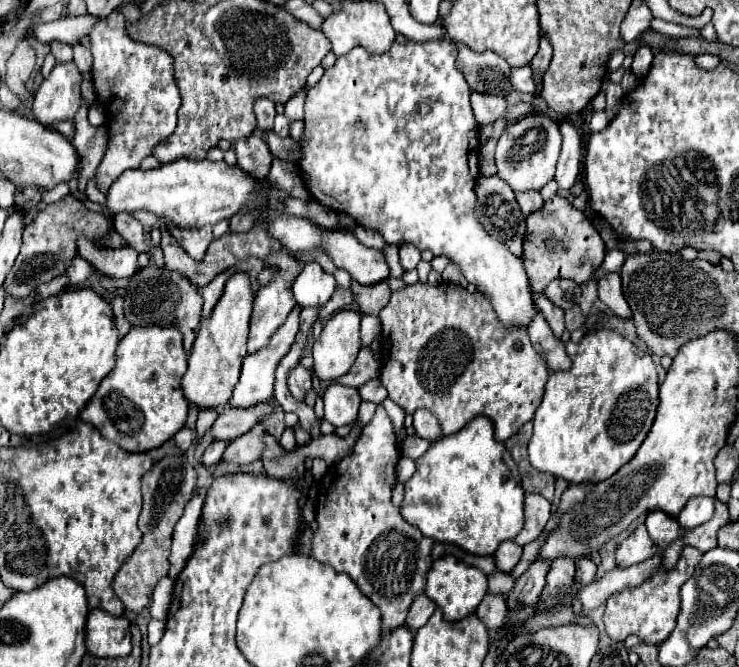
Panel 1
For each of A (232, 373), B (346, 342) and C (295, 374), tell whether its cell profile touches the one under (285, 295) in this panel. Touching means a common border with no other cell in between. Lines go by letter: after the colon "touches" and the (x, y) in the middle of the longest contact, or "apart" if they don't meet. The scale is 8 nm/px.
A: touches (249, 322)
B: apart
C: apart

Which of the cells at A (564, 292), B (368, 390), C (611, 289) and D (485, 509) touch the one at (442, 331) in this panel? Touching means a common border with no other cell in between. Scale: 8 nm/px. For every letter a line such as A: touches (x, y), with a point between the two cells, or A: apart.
A: apart
B: touches (383, 386)
C: apart
D: touches (472, 419)

